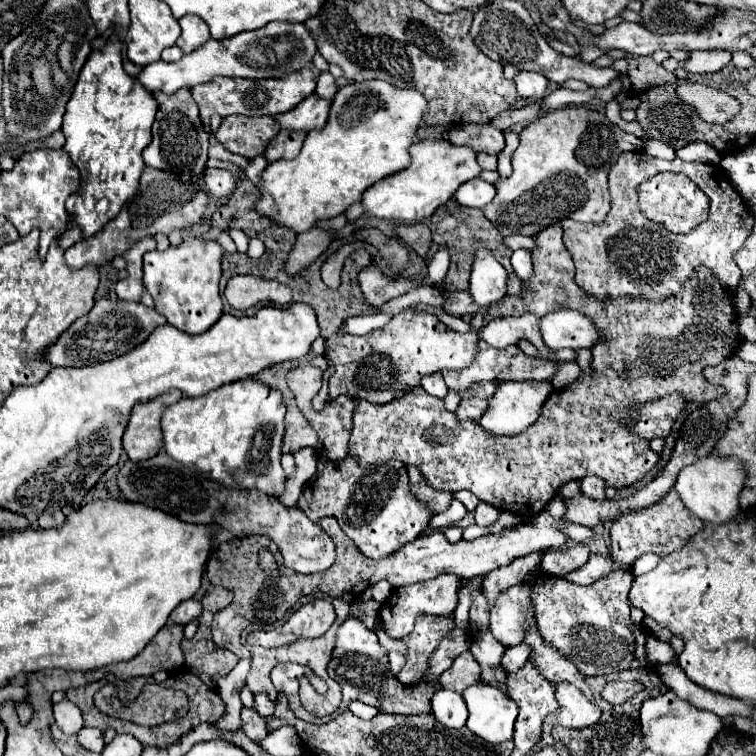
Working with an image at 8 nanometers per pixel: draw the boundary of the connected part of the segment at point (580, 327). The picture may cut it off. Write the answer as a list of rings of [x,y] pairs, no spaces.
[[[557,310],[541,318],[541,334],[543,342],[551,350],[561,348],[593,348],[593,344],[601,342],[597,326],[593,320],[577,310]]]

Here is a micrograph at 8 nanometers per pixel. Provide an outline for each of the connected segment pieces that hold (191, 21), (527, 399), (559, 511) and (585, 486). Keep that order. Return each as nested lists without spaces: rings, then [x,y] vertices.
[[[187,14],[185,18],[179,20],[179,24],[181,24],[181,36],[177,38],[177,46],[185,54],[193,52],[197,46],[205,44],[211,38],[209,36],[209,28],[203,22],[203,18],[199,18],[195,14]]]
[[[527,380],[527,382],[501,382],[493,394],[493,398],[489,400],[487,412],[481,416],[479,424],[495,436],[509,436],[509,434],[519,434],[523,432],[527,426],[531,426],[539,414],[541,408],[545,404],[545,400],[549,398],[549,394],[553,392],[551,382],[535,382],[535,380]]]
[[[559,494],[549,502],[547,512],[549,512],[553,518],[561,518],[561,516],[565,516],[565,502],[563,502],[563,498],[561,498]]]
[[[587,476],[581,480],[581,492],[589,498],[597,498],[599,502],[605,500],[605,482],[597,476]]]

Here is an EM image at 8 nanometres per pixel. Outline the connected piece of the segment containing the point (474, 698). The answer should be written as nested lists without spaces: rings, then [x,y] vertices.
[[[485,682],[473,684],[469,688],[463,690],[463,698],[465,704],[469,708],[469,718],[467,718],[467,728],[477,734],[479,738],[483,738],[489,744],[499,744],[505,740],[513,738],[513,724],[517,718],[517,704],[501,690],[497,690],[497,686],[485,686]]]

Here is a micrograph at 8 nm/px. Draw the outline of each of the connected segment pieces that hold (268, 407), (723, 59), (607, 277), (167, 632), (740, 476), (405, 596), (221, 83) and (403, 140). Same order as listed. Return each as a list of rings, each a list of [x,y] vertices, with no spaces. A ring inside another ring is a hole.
[[[255,378],[237,380],[225,384],[205,396],[197,398],[181,398],[177,404],[169,406],[163,414],[163,450],[191,470],[199,470],[213,480],[229,488],[257,488],[261,492],[279,498],[285,492],[285,472],[281,468],[281,444],[283,444],[283,418],[285,418],[285,404],[281,400],[281,392]]]
[[[695,50],[689,52],[689,58],[686,61],[677,62],[675,58],[667,58],[663,60],[663,66],[669,72],[682,68],[690,73],[705,74],[717,72],[729,62],[731,62],[729,50]]]
[[[635,150],[635,152],[625,152],[619,156],[619,160],[611,166],[609,170],[609,192],[611,192],[611,210],[605,218],[605,222],[601,224],[583,224],[583,222],[573,222],[569,218],[563,220],[563,244],[569,250],[569,254],[573,256],[573,262],[577,266],[577,284],[597,296],[597,298],[611,298],[611,296],[623,296],[623,294],[631,294],[631,296],[643,296],[643,298],[651,298],[651,300],[665,300],[671,294],[681,292],[685,280],[689,280],[689,276],[693,274],[693,270],[697,266],[707,266],[713,270],[713,274],[721,280],[723,286],[727,288],[735,288],[741,280],[741,270],[733,260],[733,254],[743,246],[743,242],[747,240],[747,236],[751,234],[751,228],[755,224],[755,216],[751,214],[751,210],[745,206],[745,200],[737,194],[737,190],[729,184],[725,172],[719,166],[713,164],[703,164],[703,162],[683,162],[679,158],[673,160],[657,160],[653,156],[649,156],[643,150]],[[659,172],[681,172],[685,176],[691,178],[691,182],[695,182],[701,190],[705,190],[705,194],[711,200],[711,210],[709,210],[709,218],[705,222],[701,222],[697,228],[693,228],[687,234],[675,234],[665,230],[665,226],[651,222],[649,218],[645,218],[639,210],[637,204],[637,188],[641,182],[645,182],[647,178],[653,178]]]
[[[167,624],[163,626],[153,640],[145,646],[141,654],[137,654],[129,662],[107,666],[105,674],[115,674],[121,680],[131,680],[139,676],[151,676],[157,670],[177,670],[185,664],[183,652],[179,648],[183,640],[183,626],[179,624]]]
[[[709,454],[699,458],[695,464],[681,470],[675,482],[675,492],[683,500],[683,504],[701,520],[723,524],[731,520],[739,512],[739,492],[745,484],[745,470],[741,470],[741,462],[737,458],[717,458],[717,454]]]
[[[441,574],[435,580],[395,588],[379,610],[381,630],[391,638],[405,638],[413,632],[413,622],[419,614],[453,614],[457,608],[457,586],[459,586],[457,576]]]
[[[305,66],[299,72],[293,72],[279,80],[249,80],[249,78],[215,78],[213,82],[199,84],[191,88],[191,94],[199,106],[203,124],[209,124],[211,114],[229,116],[229,114],[243,114],[243,116],[275,116],[287,112],[297,106],[297,102],[305,100],[309,94],[315,92],[315,84],[319,78],[319,70],[315,66]]]
[[[383,80],[347,84],[333,98],[327,126],[323,126],[321,130],[307,132],[299,156],[293,160],[277,160],[267,164],[261,174],[261,198],[255,204],[255,212],[297,234],[315,228],[319,220],[329,220],[343,214],[351,204],[361,202],[363,192],[377,180],[409,166],[409,146],[425,110],[427,102],[415,90],[399,90]]]

